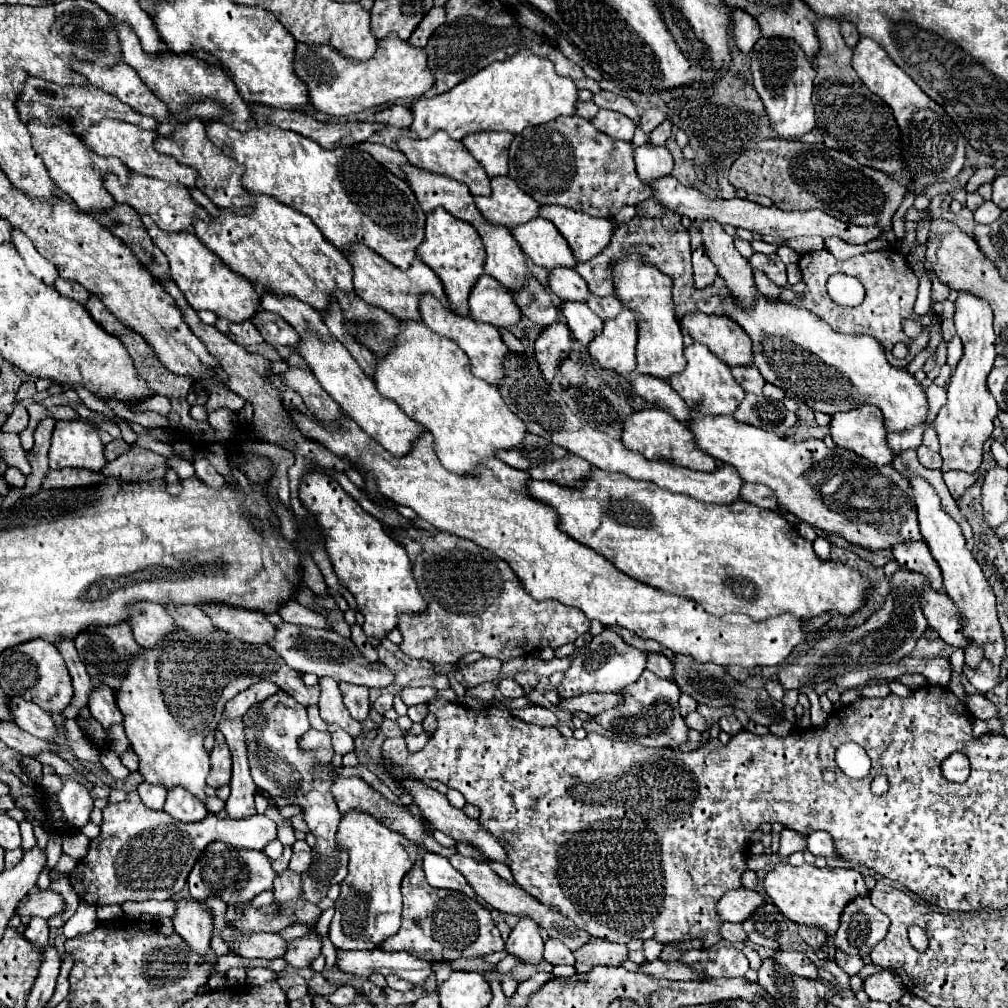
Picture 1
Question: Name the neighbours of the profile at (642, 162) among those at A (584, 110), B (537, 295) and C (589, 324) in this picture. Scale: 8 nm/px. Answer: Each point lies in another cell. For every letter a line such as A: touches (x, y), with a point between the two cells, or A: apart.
A: apart
B: apart
C: apart

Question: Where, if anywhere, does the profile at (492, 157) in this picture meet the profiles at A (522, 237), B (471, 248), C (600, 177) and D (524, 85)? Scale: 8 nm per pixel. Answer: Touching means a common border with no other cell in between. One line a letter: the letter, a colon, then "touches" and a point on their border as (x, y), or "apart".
A: apart
B: apart
C: touches (508, 155)
D: touches (487, 130)

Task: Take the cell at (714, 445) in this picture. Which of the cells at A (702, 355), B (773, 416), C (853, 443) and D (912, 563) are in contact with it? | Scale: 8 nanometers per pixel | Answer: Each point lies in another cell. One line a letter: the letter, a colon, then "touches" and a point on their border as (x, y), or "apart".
A: touches (709, 414)
B: touches (756, 426)
C: touches (859, 455)
D: touches (905, 539)

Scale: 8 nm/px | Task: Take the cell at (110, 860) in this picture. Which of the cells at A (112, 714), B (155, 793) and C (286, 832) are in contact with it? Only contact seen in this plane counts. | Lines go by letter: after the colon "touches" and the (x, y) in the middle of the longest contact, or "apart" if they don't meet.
A: apart
B: touches (146, 806)
C: touches (277, 832)

